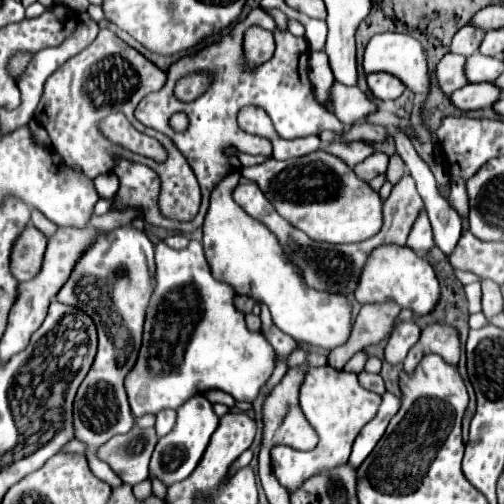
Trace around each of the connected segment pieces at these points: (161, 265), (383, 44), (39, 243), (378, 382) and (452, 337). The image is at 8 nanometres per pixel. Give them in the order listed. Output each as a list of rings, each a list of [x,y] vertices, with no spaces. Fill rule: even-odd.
[[[190,240],[182,250],[172,250],[164,242],[156,246],[156,288],[146,312],[144,342],[136,366],[126,376],[126,392],[134,416],[144,416],[152,410],[178,408],[190,396],[204,394],[212,388],[228,392],[238,402],[256,400],[260,388],[274,372],[276,352],[262,332],[250,332],[246,328],[244,314],[234,308],[234,294],[230,284],[212,276],[198,240]]]
[[[378,34],[374,36],[364,52],[364,70],[366,74],[372,72],[388,72],[398,76],[406,88],[410,88],[414,94],[426,96],[430,90],[430,74],[428,74],[428,64],[426,64],[426,50],[418,40],[414,40],[408,34]]]
[[[28,226],[12,248],[10,268],[14,278],[18,278],[18,282],[32,280],[42,268],[44,252],[46,252],[46,236],[34,226]]]
[[[360,372],[358,374],[358,380],[360,380],[360,384],[366,388],[366,390],[370,390],[370,392],[376,392],[376,394],[384,394],[384,382],[382,382],[382,378],[380,378],[380,374],[368,374],[368,372]]]
[[[432,324],[422,330],[420,340],[414,344],[414,348],[408,352],[404,360],[404,372],[412,374],[418,366],[418,362],[428,356],[428,354],[438,354],[446,360],[446,364],[458,364],[460,358],[460,340],[456,330],[450,326],[440,326]]]

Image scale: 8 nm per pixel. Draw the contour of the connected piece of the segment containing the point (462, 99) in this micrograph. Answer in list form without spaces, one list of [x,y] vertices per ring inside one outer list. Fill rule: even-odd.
[[[478,82],[478,84],[466,84],[464,88],[450,94],[450,100],[460,110],[480,110],[492,106],[500,98],[500,88],[492,82]]]

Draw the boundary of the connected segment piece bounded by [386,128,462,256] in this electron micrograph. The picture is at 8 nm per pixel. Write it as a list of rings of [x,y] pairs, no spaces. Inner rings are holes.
[[[386,128],[386,130],[390,132],[390,138],[392,138],[394,144],[396,144],[396,152],[402,156],[402,160],[404,160],[408,172],[410,172],[412,178],[416,180],[418,194],[422,196],[422,200],[424,200],[424,204],[426,204],[426,214],[428,214],[428,218],[430,218],[430,222],[432,222],[436,246],[438,246],[446,256],[450,256],[450,252],[454,252],[454,248],[456,248],[456,244],[458,244],[458,240],[460,240],[460,230],[462,230],[458,212],[440,196],[440,192],[438,192],[438,188],[436,188],[436,180],[434,180],[430,168],[428,168],[428,166],[422,162],[422,158],[416,154],[416,150],[414,150],[412,142],[408,140],[408,136],[406,136],[404,132],[400,132],[398,128]]]

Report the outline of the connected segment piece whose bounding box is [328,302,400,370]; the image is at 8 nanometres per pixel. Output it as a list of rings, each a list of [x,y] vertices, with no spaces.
[[[388,302],[362,306],[348,342],[330,352],[328,364],[334,366],[336,370],[342,370],[350,360],[350,356],[366,346],[378,344],[380,340],[388,338],[398,312],[400,312],[400,308],[396,304],[388,304]]]

